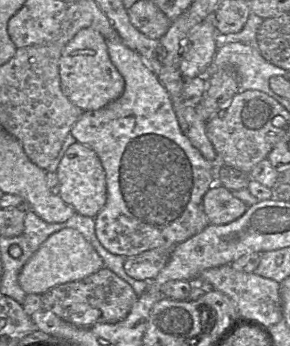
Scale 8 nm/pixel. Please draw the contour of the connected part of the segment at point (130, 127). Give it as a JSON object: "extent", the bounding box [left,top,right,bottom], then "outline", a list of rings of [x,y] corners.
{"extent":[70,41,217,258],"outline":[[[106,41],[106,44],[111,62],[124,79],[124,90],[117,99],[105,107],[84,111],[73,125],[70,134],[78,143],[90,147],[97,154],[105,172],[107,199],[103,209],[94,218],[97,239],[110,253],[128,258],[159,247],[174,247],[198,234],[209,224],[203,211],[203,197],[209,188],[216,183],[217,163],[206,160],[182,132],[168,92],[157,76],[144,64],[141,56],[127,47],[122,41]]]}

